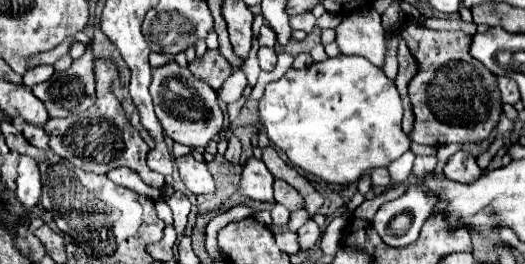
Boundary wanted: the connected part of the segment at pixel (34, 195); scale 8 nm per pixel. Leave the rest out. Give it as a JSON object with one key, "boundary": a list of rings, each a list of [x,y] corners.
{"boundary":[[[20,154],[16,184],[18,184],[16,194],[18,194],[18,198],[20,198],[20,202],[26,210],[40,204],[42,184],[40,184],[40,170],[38,170],[38,164],[34,162],[34,158],[30,158],[26,154]]]}

